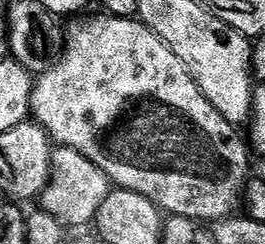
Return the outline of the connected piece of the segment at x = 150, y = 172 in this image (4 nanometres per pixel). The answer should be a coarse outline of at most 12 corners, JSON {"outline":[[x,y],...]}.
{"outline":[[68,21],[30,117],[204,224],[249,146],[147,25]]}

